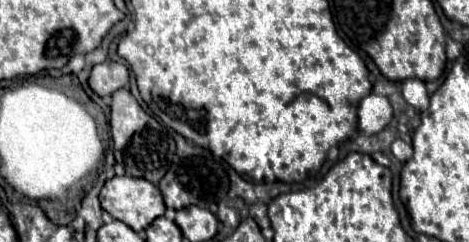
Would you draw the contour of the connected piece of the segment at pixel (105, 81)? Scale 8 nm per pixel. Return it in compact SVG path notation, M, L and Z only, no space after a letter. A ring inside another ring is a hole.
M114 61L98 63L92 67L88 85L100 97L112 95L118 89L128 87L128 69L122 63L114 63Z

